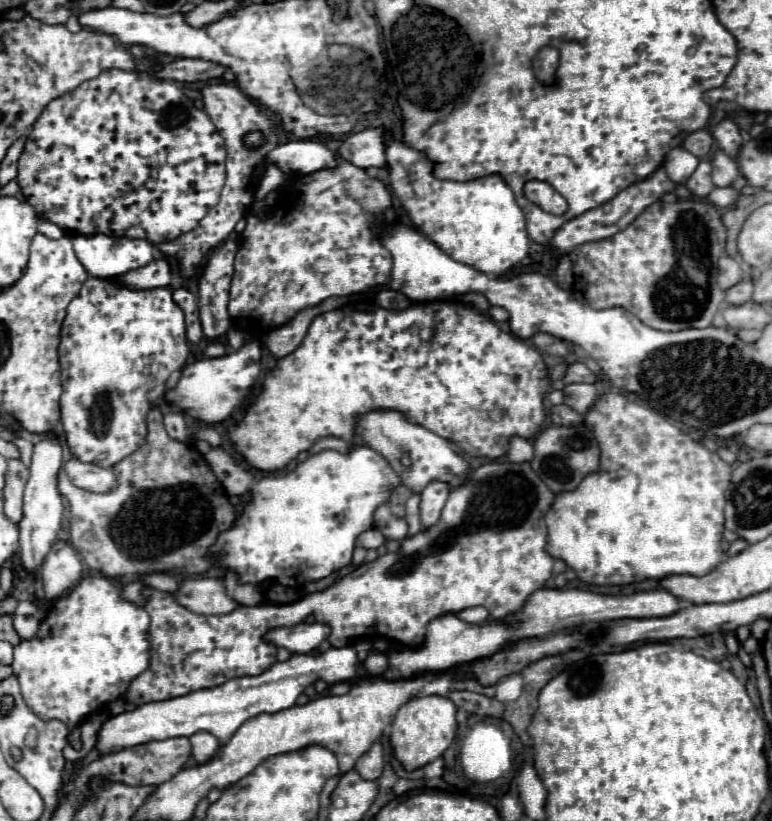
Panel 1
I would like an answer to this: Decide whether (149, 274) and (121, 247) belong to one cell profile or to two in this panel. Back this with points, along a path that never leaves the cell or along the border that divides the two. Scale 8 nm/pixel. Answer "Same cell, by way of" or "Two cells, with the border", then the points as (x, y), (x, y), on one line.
Two cells, with the border (112, 280), (124, 273), (128, 273), (128, 271), (148, 265), (148, 263), (157, 258)

